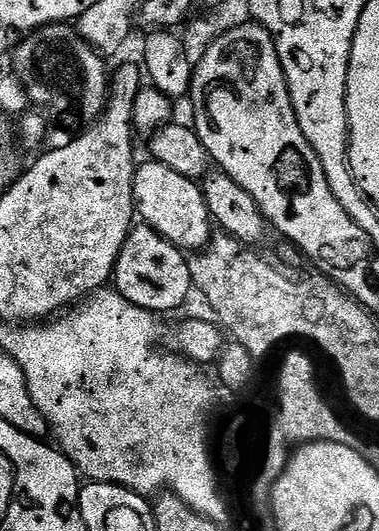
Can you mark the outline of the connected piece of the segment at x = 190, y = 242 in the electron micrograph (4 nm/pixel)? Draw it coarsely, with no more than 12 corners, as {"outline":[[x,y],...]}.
{"outline":[[140,162],[138,218],[184,252],[213,238],[202,186]]}

